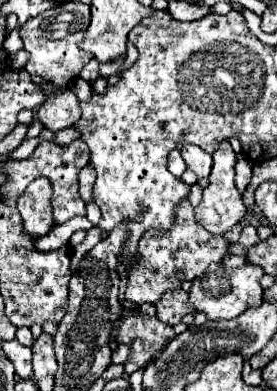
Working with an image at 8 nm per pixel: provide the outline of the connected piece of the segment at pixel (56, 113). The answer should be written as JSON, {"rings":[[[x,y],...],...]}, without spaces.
{"rings":[[[68,87],[61,88],[39,107],[37,117],[53,133],[73,127],[81,117],[79,99]]]}

